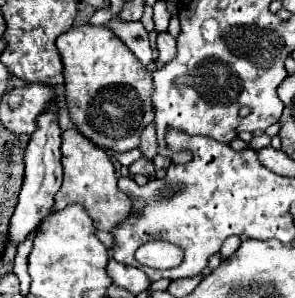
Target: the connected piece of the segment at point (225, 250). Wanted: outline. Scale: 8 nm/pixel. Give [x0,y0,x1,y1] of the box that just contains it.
[220,237,240,261]

